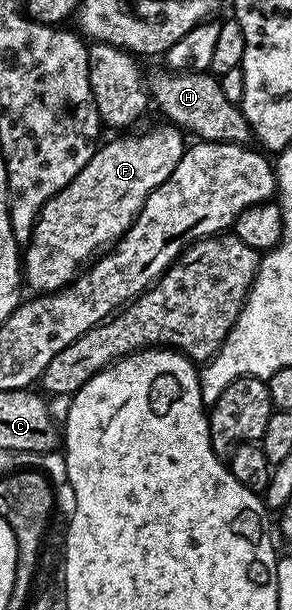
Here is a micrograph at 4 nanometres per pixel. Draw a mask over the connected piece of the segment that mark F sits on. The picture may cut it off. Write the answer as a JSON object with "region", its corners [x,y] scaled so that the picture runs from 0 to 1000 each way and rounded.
{"region":[[[572,208],[572,216],[527,216],[517,223],[486,223],[476,230],[377,230],[353,234],[315,252],[315,259],[301,259],[301,272],[288,272],[288,279],[274,279],[274,285],[260,285],[260,292],[247,292],[247,298],[233,298],[233,305],[219,305],[219,311],[205,311],[205,318],[192,318],[147,341],[130,352],[130,362],[116,366],[116,375],[103,385],[99,397],[82,403],[82,466],[99,477],[116,482],[168,482],[199,479],[223,472],[284,444],[339,416],[366,411],[380,403],[401,400],[408,390],[421,387],[452,370],[462,354],[493,338],[493,331],[521,318],[521,311],[534,311],[568,293],[589,285],[589,279],[603,279],[603,272],[616,266],[616,259],[637,251],[644,241],[640,231],[623,231],[627,218],[606,208]]]}

